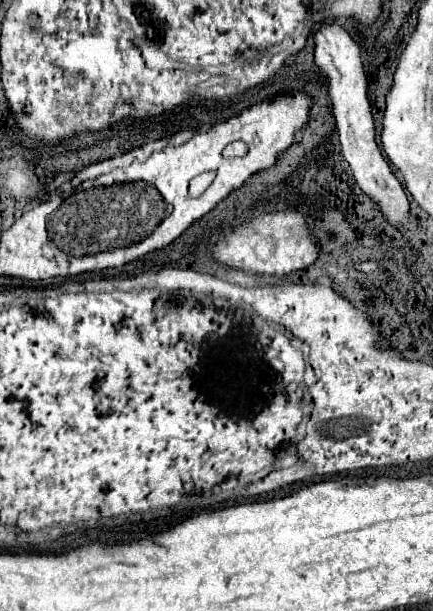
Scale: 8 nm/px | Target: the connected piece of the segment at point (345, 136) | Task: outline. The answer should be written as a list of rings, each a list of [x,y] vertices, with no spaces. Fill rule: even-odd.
[[[337,23],[321,25],[313,37],[315,37],[315,63],[329,77],[329,95],[333,101],[333,113],[337,121],[343,157],[351,165],[357,185],[379,205],[387,221],[393,227],[399,227],[399,223],[405,223],[409,217],[407,197],[403,193],[401,183],[391,173],[375,141],[375,127],[373,127],[373,117],[371,117],[371,105],[367,101],[367,79],[363,73],[361,57],[359,57],[359,45],[351,39],[347,29]]]

